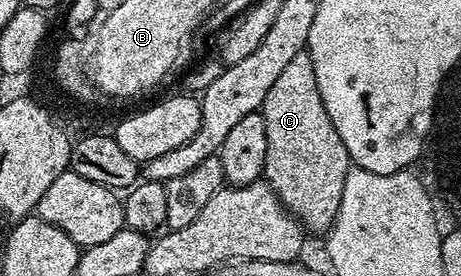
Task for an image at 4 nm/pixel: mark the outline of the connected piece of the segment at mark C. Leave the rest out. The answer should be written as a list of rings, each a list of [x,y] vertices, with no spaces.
[[[304,52],[293,56],[292,62],[283,69],[279,79],[273,83],[273,88],[269,88],[268,94],[265,95],[261,113],[265,120],[265,144],[267,145],[265,148],[265,164],[263,165],[262,177],[271,185],[275,195],[279,197],[284,210],[288,210],[299,221],[304,231],[311,233],[312,230],[313,233],[320,233],[319,235],[322,235],[324,232],[330,230],[331,225],[335,222],[337,212],[341,208],[341,192],[345,192],[345,180],[353,168],[353,163],[351,154],[345,148],[341,136],[337,136],[337,128],[333,128],[333,120],[329,120],[329,112],[325,112],[325,100],[321,100],[321,88],[317,88],[317,72],[313,72],[313,60],[310,53]]]

